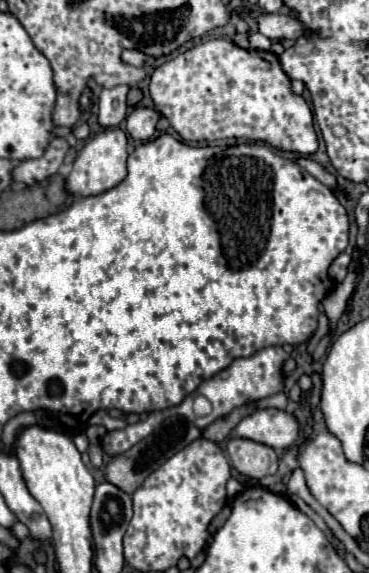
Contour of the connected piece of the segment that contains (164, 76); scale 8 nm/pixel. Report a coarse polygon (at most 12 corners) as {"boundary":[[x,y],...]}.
{"boundary":[[205,41],[157,67],[185,141],[309,157],[305,99],[271,51]]}

